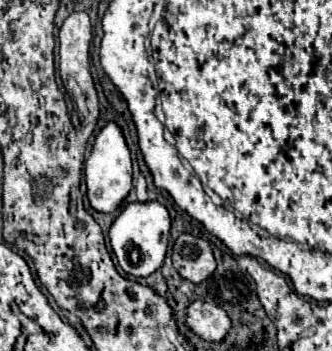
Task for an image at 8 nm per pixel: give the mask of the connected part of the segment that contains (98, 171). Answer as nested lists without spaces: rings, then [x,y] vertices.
[[[107,123],[97,135],[91,155],[85,161],[85,183],[87,183],[89,203],[99,213],[115,211],[121,205],[121,201],[129,195],[131,191],[131,155],[129,155],[125,137],[115,123]]]

